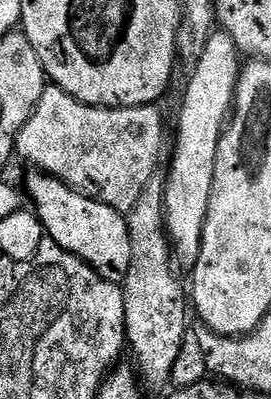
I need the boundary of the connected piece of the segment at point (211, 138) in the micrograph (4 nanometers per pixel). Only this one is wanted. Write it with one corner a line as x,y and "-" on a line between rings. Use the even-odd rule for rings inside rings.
222,31
212,32
201,47
201,57
193,73
181,113
175,159
171,163
173,173
167,178
166,207
167,234
171,237
173,256
184,270
195,268
203,228
207,222
209,199
213,195
213,179
217,167
217,147
223,131
233,113
235,88
241,72
241,54
233,35

